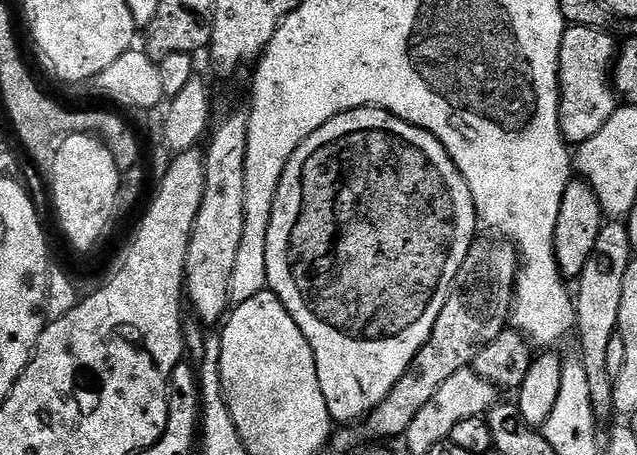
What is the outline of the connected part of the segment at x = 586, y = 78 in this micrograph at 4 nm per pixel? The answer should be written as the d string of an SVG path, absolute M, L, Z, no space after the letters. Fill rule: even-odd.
M568 26L561 37L559 54L559 128L568 144L589 141L613 117L617 106L617 92L609 78L617 43L598 27Z

